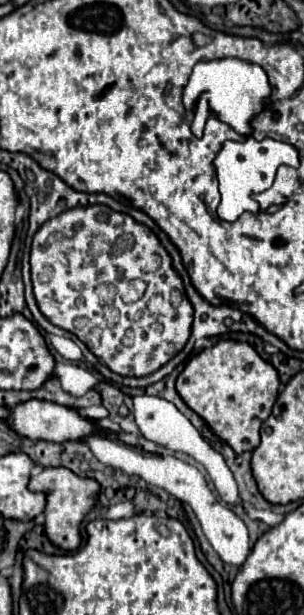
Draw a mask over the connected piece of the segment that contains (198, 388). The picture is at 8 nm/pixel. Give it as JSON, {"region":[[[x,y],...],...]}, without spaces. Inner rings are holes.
{"region":[[[218,341],[194,355],[176,381],[176,389],[212,431],[236,453],[254,451],[260,443],[260,425],[268,419],[278,397],[280,379],[276,369],[264,361],[254,347],[242,341]]]}

